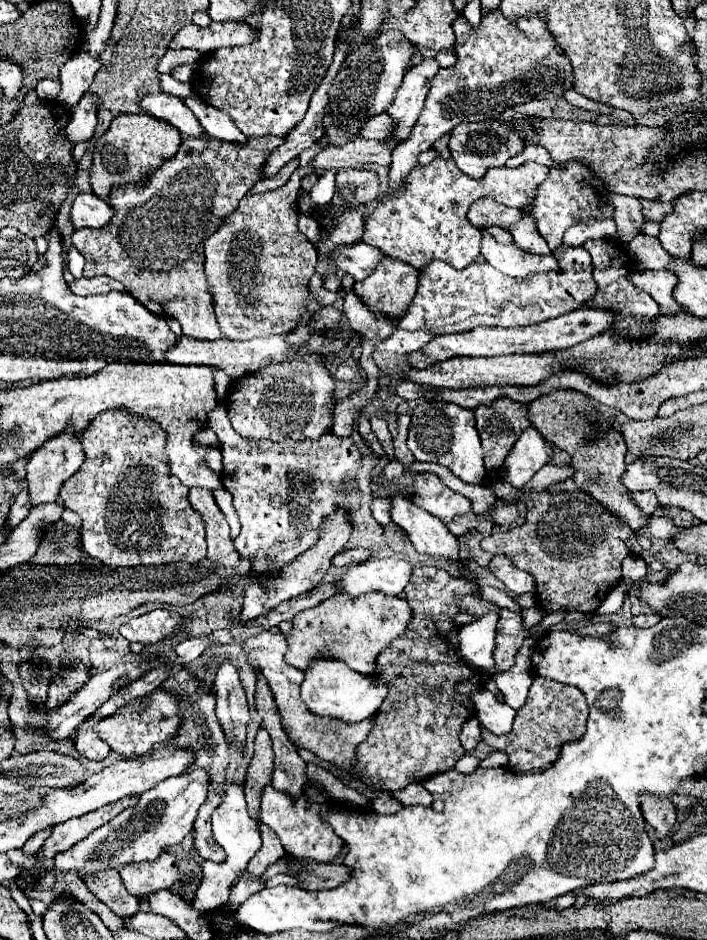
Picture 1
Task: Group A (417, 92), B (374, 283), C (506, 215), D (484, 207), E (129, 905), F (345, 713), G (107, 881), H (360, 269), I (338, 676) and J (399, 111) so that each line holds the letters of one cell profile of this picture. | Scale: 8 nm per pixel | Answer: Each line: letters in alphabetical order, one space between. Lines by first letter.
A J
B
C D
E G
F I
H

